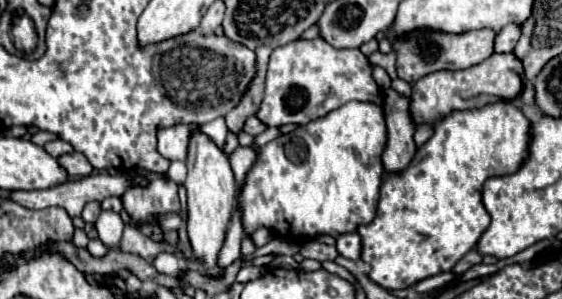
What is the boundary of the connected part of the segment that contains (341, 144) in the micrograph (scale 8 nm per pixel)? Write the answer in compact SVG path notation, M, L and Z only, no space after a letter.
M366 102L344 104L342 108L330 112L324 118L308 122L306 126L298 126L296 130L278 136L266 146L260 146L256 160L250 166L244 186L240 188L236 200L236 206L242 214L244 236L250 236L254 230L264 226L272 230L272 234L278 238L298 236L292 240L306 242L322 234L336 238L340 234L356 232L358 226L362 224L370 224L370 220L374 220L376 216L384 176L384 166L380 158L384 146L386 146L384 110L376 104Z

